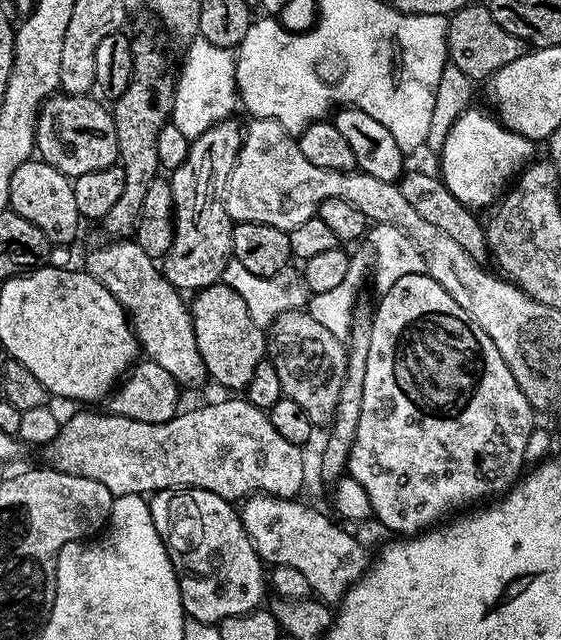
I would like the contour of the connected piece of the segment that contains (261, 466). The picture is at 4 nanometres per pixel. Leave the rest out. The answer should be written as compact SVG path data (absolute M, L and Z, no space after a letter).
M227 397L231 398L213 402L210 406L197 406L194 410L186 409L163 424L147 424L143 420L131 420L108 412L73 414L62 421L59 436L43 447L43 454L49 461L46 463L54 470L99 480L99 484L114 496L149 496L159 490L199 488L230 500L244 500L254 494L296 499L305 482L302 447L279 436L266 411L252 406L244 397Z

